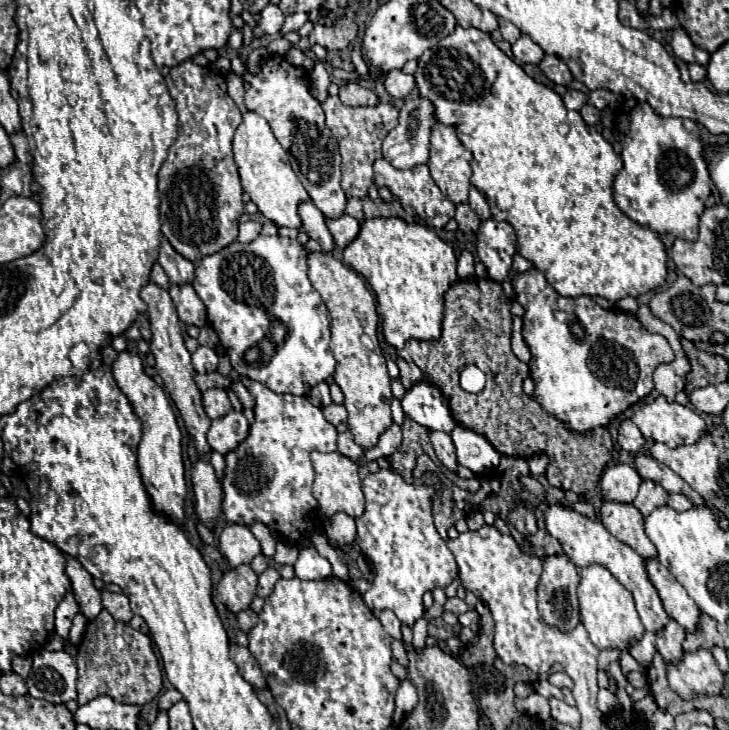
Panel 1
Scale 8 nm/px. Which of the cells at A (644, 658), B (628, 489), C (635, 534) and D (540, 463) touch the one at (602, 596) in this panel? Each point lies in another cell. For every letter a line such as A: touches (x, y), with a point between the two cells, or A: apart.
A: touches (637, 641)
B: apart
C: apart
D: apart

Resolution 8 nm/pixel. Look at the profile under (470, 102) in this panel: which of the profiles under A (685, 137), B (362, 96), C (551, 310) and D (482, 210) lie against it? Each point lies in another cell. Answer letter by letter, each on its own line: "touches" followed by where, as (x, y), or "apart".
A: touches (627, 215)
B: apart
C: touches (555, 289)
D: touches (485, 198)

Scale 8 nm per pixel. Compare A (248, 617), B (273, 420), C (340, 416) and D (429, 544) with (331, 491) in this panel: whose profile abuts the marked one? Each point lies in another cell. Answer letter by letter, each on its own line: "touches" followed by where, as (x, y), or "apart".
A: apart
B: touches (313, 477)
C: apart
D: touches (363, 496)

